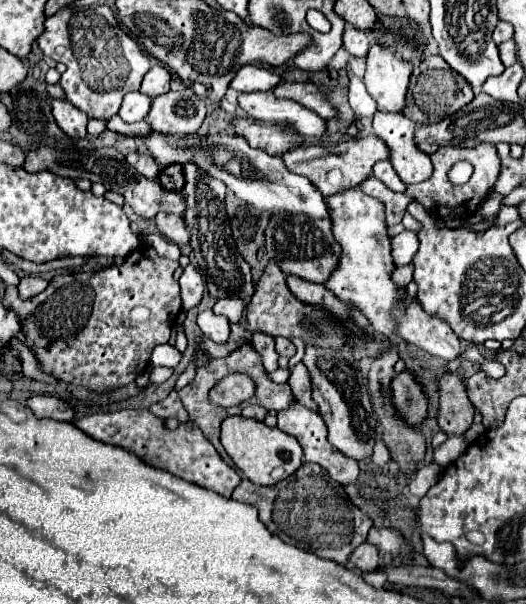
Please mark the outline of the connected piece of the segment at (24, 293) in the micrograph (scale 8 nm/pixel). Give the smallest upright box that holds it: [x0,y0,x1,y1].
[17,275,45,301]

